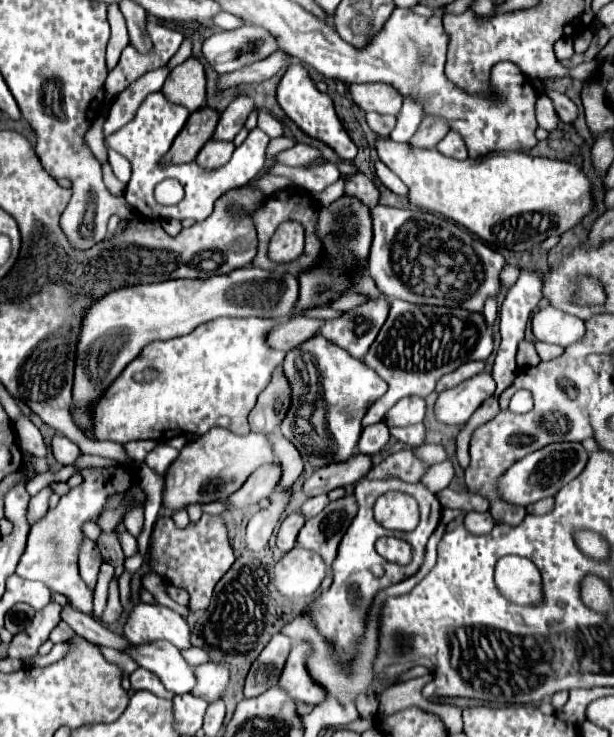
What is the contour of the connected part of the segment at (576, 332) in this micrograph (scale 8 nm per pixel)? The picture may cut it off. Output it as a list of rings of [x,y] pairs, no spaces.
[[[542,308],[532,316],[532,332],[536,340],[568,346],[584,336],[584,322],[558,308]]]

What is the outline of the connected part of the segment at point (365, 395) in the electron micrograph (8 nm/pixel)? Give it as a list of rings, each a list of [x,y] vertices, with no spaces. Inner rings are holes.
[[[322,334],[292,348],[282,366],[292,386],[292,408],[280,424],[282,436],[286,436],[314,468],[348,460],[362,432],[360,420],[366,408],[386,392],[386,382],[374,370],[364,368],[362,360],[352,358]]]

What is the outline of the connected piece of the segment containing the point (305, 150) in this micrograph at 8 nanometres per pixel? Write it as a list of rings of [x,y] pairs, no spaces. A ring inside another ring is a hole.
[[[296,144],[296,146],[288,148],[286,152],[276,154],[274,158],[286,166],[308,166],[310,162],[320,158],[320,152],[308,144]]]

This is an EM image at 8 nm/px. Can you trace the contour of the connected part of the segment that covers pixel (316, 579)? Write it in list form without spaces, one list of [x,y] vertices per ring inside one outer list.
[[[294,546],[274,568],[278,590],[288,598],[310,596],[324,580],[326,568],[328,566],[314,550]]]

